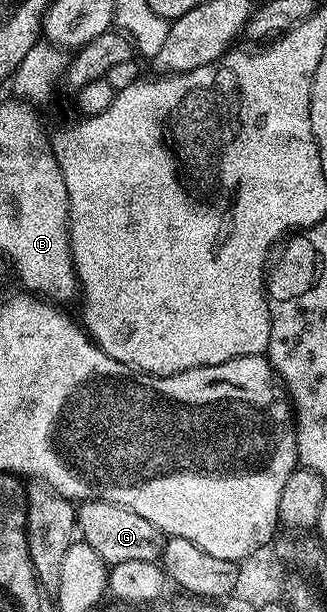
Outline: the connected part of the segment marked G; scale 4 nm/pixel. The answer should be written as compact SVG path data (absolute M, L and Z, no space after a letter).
M83 502L77 506L77 530L80 541L86 542L109 566L127 560L158 561L165 548L166 535L151 520L143 520L139 512L110 502Z

